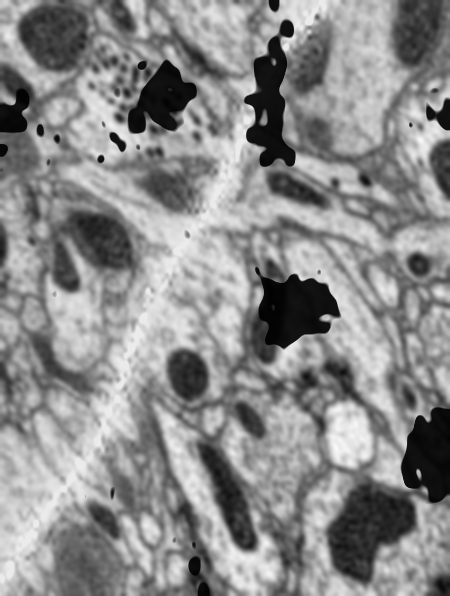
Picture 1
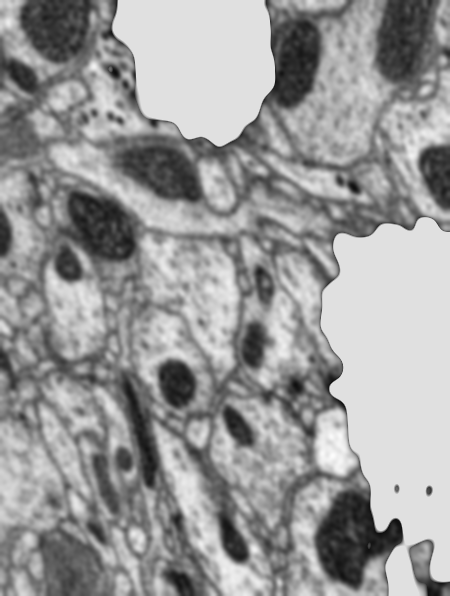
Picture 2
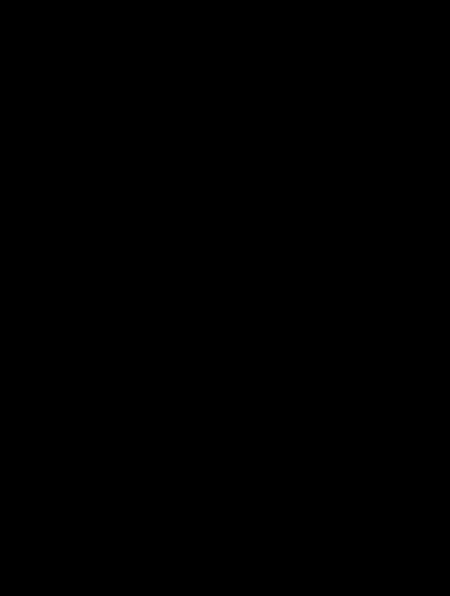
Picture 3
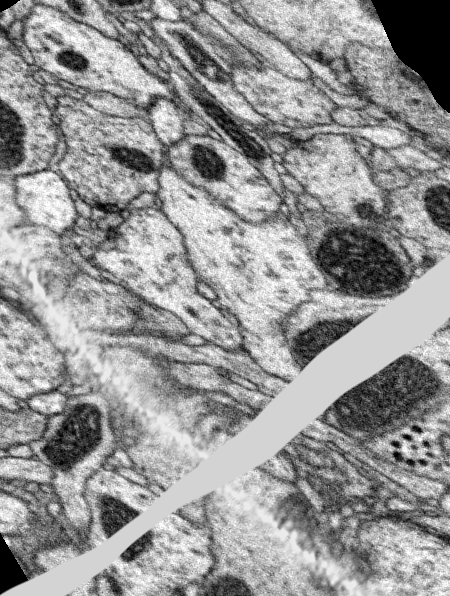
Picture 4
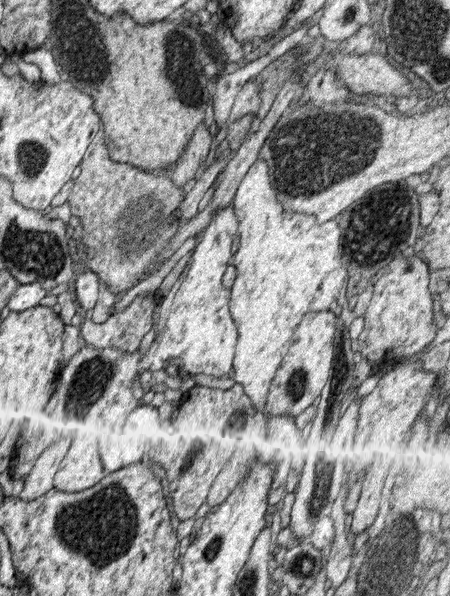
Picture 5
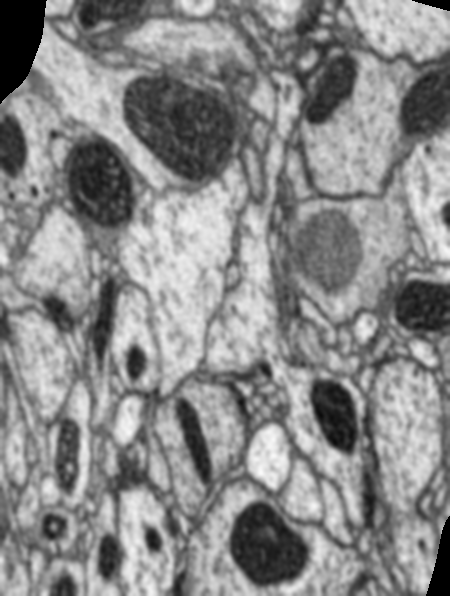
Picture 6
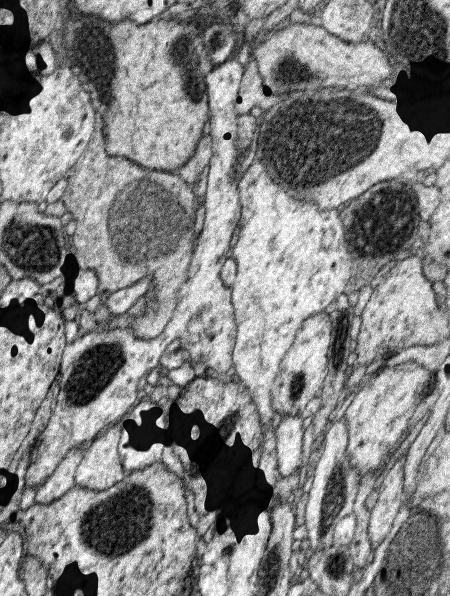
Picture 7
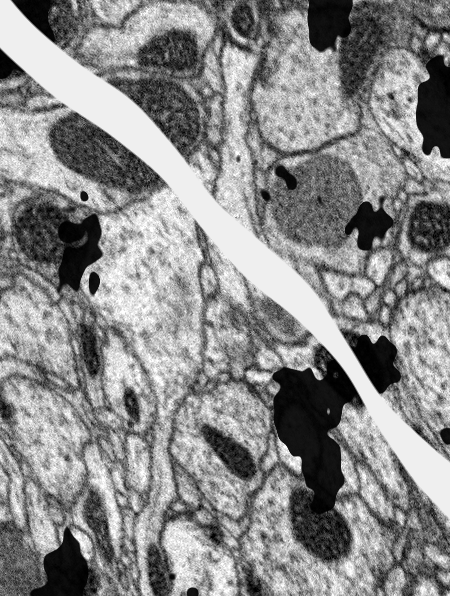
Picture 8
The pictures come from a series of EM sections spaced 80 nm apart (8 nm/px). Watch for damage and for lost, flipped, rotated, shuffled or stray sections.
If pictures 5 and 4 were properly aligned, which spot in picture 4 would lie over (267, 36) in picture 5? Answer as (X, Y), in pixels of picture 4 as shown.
(397, 520)

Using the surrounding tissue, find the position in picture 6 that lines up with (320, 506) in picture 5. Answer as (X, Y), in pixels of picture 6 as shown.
(65, 469)

